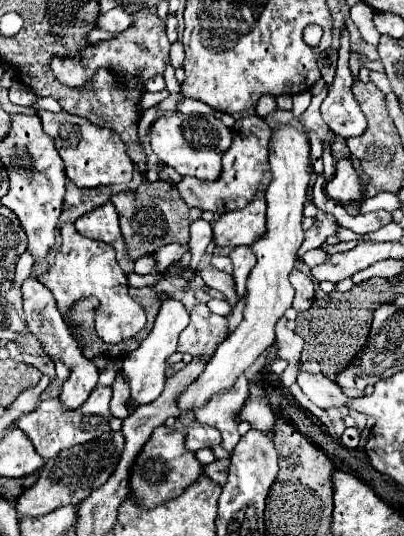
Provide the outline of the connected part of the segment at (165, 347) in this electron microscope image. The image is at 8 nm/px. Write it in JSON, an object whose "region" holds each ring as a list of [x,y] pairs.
{"region":[[[167,298],[157,314],[155,326],[149,332],[149,336],[141,342],[141,346],[137,350],[129,352],[127,358],[123,360],[123,376],[129,382],[129,390],[131,390],[129,400],[135,408],[157,400],[159,394],[163,392],[163,384],[167,380],[165,362],[177,350],[177,338],[187,328],[187,324],[189,324],[189,312],[185,310],[185,306],[175,298]]]}

